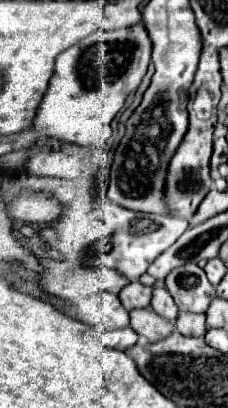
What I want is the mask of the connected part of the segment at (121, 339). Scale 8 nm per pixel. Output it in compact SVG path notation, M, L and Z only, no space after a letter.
M126 327L126 329L120 329L120 331L108 331L108 333L104 333L102 341L104 341L104 345L108 345L112 349L126 351L132 345L136 345L138 335L136 335L136 331L132 331L130 327Z

